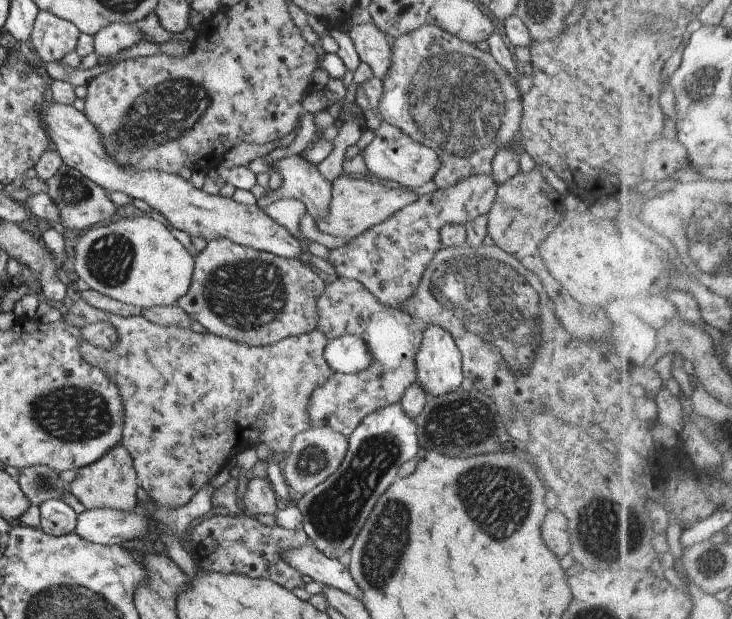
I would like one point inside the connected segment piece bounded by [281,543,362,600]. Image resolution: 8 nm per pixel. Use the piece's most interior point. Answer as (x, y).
(306, 559)

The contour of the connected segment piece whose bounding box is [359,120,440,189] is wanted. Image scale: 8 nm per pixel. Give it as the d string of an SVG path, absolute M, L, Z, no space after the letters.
M381 120L379 126L374 130L374 137L366 146L366 148L359 152L362 153L366 167L367 174L373 174L379 178L385 180L391 180L391 182L397 182L402 187L413 189L415 186L421 186L425 182L429 182L435 176L440 160L435 151L432 151L429 147L419 144L414 141L409 135L406 135L403 131L395 128L395 125L387 124L387 121Z

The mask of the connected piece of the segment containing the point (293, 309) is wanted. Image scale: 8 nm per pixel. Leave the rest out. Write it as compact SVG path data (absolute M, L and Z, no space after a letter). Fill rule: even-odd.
M216 238L194 256L194 265L187 292L175 304L211 333L252 347L273 344L285 337L299 336L316 328L316 298L325 285L310 265L299 259L281 258L265 251L242 247L232 240Z

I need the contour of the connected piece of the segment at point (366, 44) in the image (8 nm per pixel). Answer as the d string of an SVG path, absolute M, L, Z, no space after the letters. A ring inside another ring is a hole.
M370 22L350 25L347 33L359 60L369 66L373 77L384 79L390 68L390 39Z

